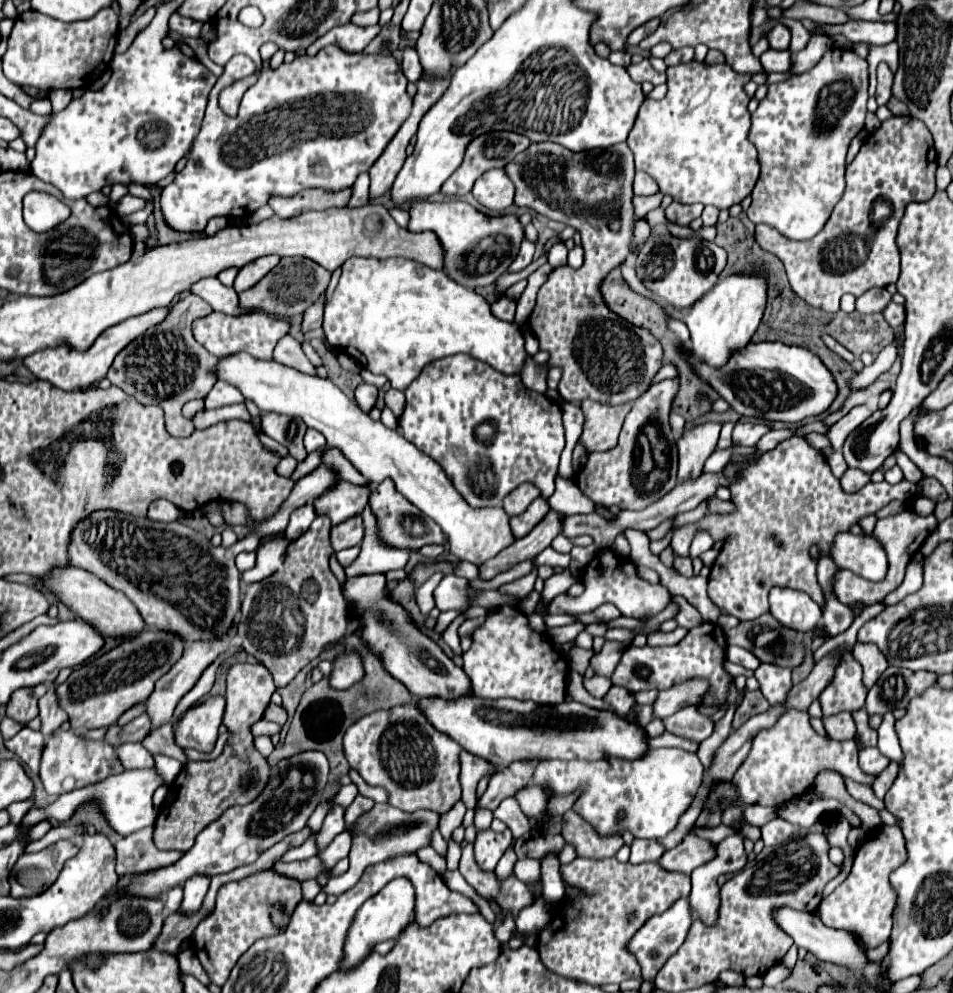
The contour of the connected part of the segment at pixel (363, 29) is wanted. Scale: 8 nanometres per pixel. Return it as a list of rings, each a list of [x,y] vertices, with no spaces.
[[[356,24],[338,26],[334,30],[326,32],[322,38],[318,38],[306,52],[308,52],[308,56],[314,56],[324,46],[336,44],[342,50],[356,54],[356,52],[362,52],[376,34],[378,34],[378,24],[376,26],[356,26]]]

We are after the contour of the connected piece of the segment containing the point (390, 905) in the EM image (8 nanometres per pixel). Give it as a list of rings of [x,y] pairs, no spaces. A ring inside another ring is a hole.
[[[396,878],[388,882],[374,898],[368,898],[360,908],[358,914],[354,916],[354,922],[350,924],[350,930],[346,934],[344,942],[344,956],[342,956],[342,966],[338,966],[338,972],[354,970],[354,966],[362,964],[362,958],[374,950],[376,944],[390,940],[402,932],[414,918],[414,888],[406,878]]]

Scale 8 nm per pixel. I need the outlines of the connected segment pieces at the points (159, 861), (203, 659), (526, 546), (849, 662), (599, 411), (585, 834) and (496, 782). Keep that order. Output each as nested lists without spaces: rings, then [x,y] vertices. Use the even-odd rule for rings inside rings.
[[[152,828],[138,830],[126,838],[122,838],[116,848],[116,872],[118,876],[124,874],[138,874],[156,870],[168,864],[174,864],[182,852],[162,852],[152,842]]]
[[[232,628],[224,638],[220,640],[214,640],[214,642],[190,642],[188,648],[184,650],[182,658],[168,670],[166,676],[162,676],[158,682],[156,682],[156,688],[154,692],[150,694],[150,698],[146,700],[146,714],[150,714],[150,722],[152,722],[152,728],[150,730],[156,730],[156,726],[164,726],[166,722],[172,720],[172,714],[174,714],[174,708],[178,706],[180,698],[194,688],[194,684],[198,682],[200,674],[218,658],[218,654],[226,652],[228,650],[228,644],[232,640],[232,636],[236,634],[236,628]]]
[[[548,512],[544,520],[532,528],[530,534],[516,540],[506,550],[502,550],[496,558],[486,562],[486,566],[480,566],[482,576],[492,580],[496,574],[506,572],[514,564],[526,558],[536,558],[536,554],[540,554],[544,548],[552,544],[552,540],[560,534],[560,530],[562,530],[562,516],[558,516],[556,512]]]
[[[842,650],[830,686],[826,686],[818,696],[822,718],[840,714],[842,710],[860,710],[866,692],[868,690],[862,686],[862,666],[854,660],[852,650]]]
[[[592,400],[582,402],[584,412],[584,430],[580,434],[580,444],[586,452],[610,450],[618,442],[618,434],[622,430],[622,422],[630,412],[630,404],[606,406]]]
[[[568,810],[562,818],[562,836],[566,842],[574,844],[578,856],[586,858],[608,858],[616,854],[616,850],[624,845],[620,836],[607,836],[600,838],[588,822],[584,822],[576,812]]]
[[[512,762],[506,768],[498,768],[476,806],[496,810],[504,798],[514,796],[520,788],[526,788],[532,782],[536,764],[538,762]]]

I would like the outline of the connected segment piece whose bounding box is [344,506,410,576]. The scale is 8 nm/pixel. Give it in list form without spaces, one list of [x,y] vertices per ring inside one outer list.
[[[366,506],[364,514],[364,526],[366,526],[366,534],[364,540],[360,544],[360,554],[358,558],[344,568],[346,576],[354,576],[354,574],[382,574],[388,570],[396,570],[396,568],[404,568],[408,562],[408,550],[394,550],[388,548],[380,542],[378,536],[378,528],[376,528],[376,520],[374,514],[370,512],[370,508]]]

